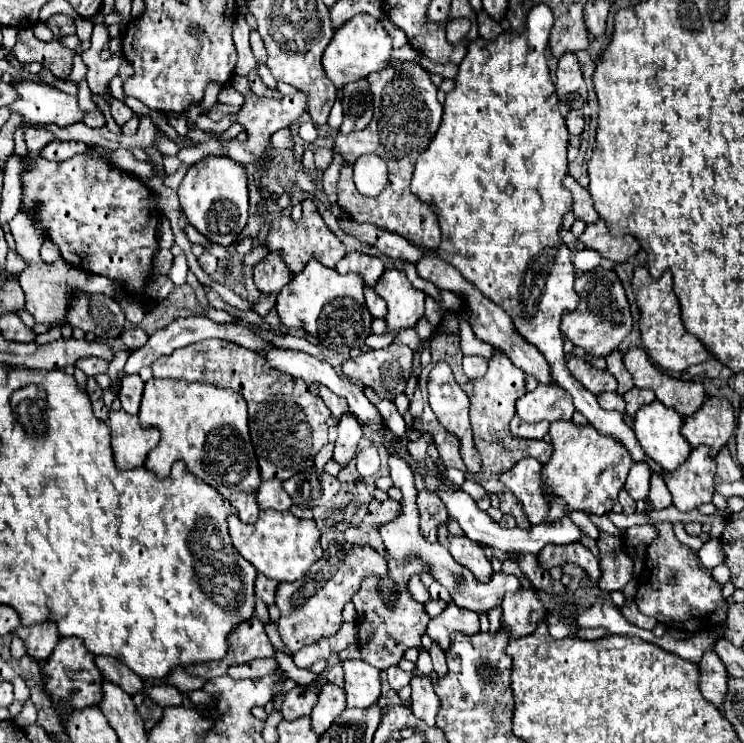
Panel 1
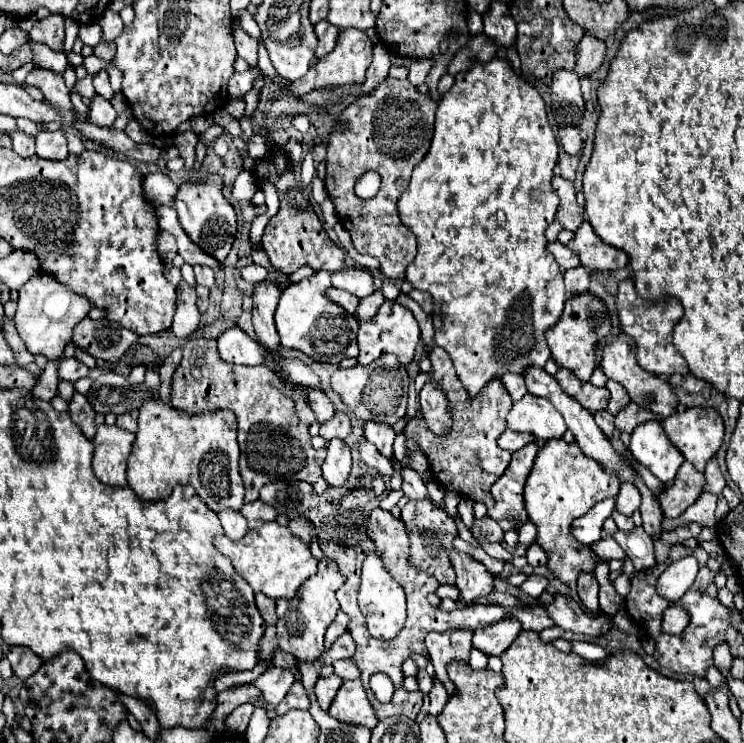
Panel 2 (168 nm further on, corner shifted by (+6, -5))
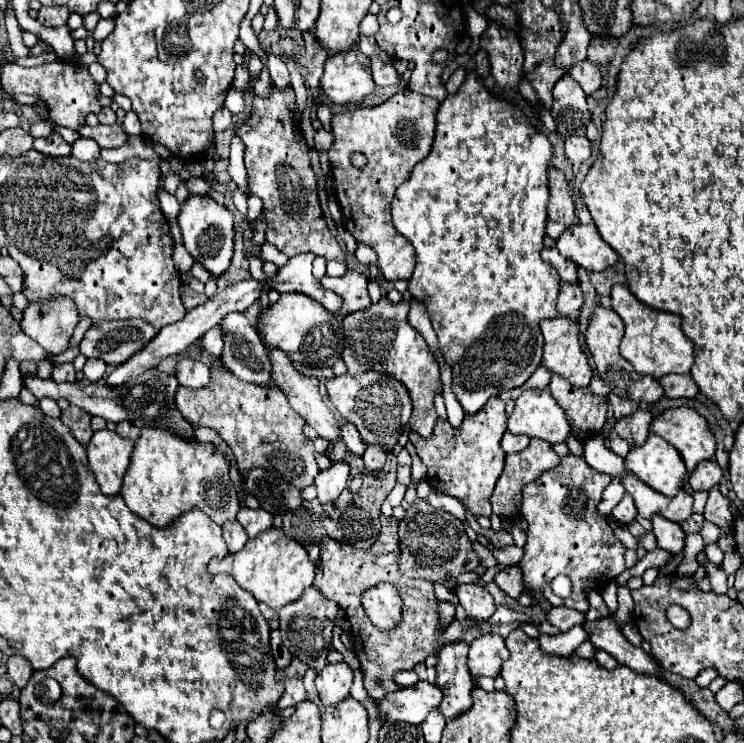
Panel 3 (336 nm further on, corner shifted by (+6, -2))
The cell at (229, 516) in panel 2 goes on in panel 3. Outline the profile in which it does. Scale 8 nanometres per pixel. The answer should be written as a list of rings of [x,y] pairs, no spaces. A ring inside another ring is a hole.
[[[226,521],[222,525],[222,529],[224,529],[224,539],[228,543],[228,551],[230,553],[240,551],[244,547],[244,543],[248,541],[248,535],[246,535],[244,527],[240,527],[238,521]]]

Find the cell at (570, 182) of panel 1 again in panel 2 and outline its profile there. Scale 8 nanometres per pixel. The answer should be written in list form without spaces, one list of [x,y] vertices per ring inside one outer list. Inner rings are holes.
[[[554,176],[552,178],[552,188],[560,196],[560,206],[558,206],[558,212],[556,212],[556,220],[562,224],[564,230],[574,232],[584,222],[584,208],[576,202],[574,184],[560,178],[560,176]]]

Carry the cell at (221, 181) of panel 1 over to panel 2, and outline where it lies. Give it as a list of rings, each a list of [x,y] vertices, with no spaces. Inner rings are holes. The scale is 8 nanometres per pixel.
[[[214,174],[208,178],[208,182],[202,182],[202,184],[200,182],[184,182],[174,198],[174,210],[178,212],[180,226],[190,236],[190,240],[200,250],[204,250],[206,254],[216,258],[218,262],[224,262],[224,258],[228,256],[228,252],[232,248],[234,236],[236,236],[236,212],[222,194],[220,176]]]

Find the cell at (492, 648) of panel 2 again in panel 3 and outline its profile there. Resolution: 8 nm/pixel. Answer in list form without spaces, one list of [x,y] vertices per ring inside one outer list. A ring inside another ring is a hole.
[[[498,633],[480,635],[470,643],[468,667],[472,677],[496,677],[502,669],[504,659],[508,659],[508,647]]]

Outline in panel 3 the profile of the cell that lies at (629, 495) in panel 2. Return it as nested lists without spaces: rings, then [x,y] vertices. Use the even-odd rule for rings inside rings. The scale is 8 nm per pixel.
[[[624,495],[622,497],[622,501],[614,507],[614,511],[612,511],[612,517],[616,519],[616,521],[620,521],[620,523],[630,523],[630,521],[634,521],[634,517],[636,517],[636,507],[634,507],[634,499],[632,499],[632,495]]]

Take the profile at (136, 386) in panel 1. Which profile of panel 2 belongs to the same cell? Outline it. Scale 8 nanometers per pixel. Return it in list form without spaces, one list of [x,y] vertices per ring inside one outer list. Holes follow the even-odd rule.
[[[133,410],[132,412],[128,412],[128,414],[122,414],[122,416],[118,416],[116,418],[116,426],[118,428],[124,428],[124,430],[128,430],[128,432],[136,432],[138,426],[138,418],[139,414],[138,410]]]

